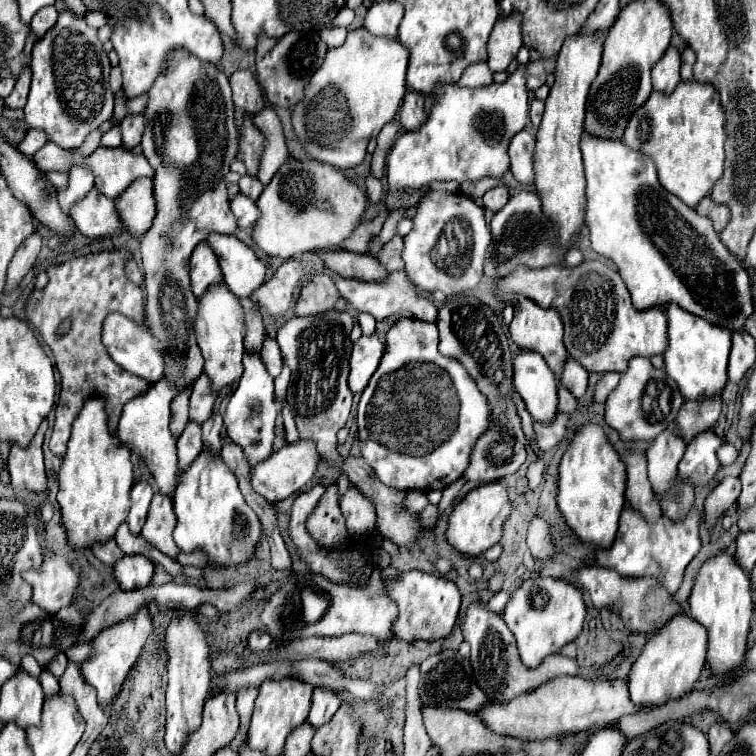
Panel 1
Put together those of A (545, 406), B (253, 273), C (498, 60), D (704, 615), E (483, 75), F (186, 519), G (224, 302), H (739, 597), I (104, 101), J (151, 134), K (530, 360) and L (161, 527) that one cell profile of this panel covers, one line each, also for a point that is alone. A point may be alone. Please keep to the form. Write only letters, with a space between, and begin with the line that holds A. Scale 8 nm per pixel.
A K
B
C
D H
E
F
G
I
J
L

